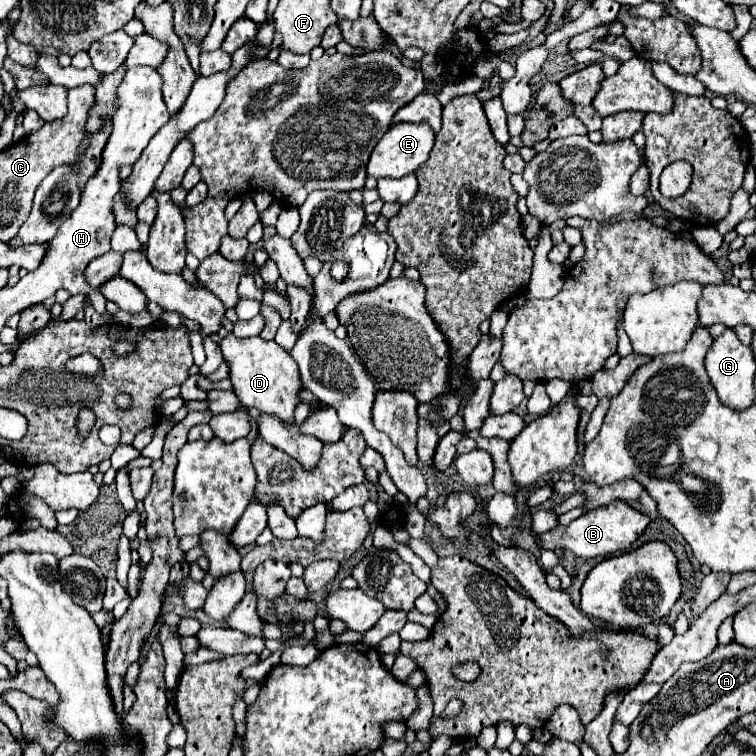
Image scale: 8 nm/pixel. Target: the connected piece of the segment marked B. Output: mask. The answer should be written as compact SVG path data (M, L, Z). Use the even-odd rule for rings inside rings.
M616 500L616 504L608 504L608 508L596 508L596 512L582 514L568 526L556 526L552 532L546 532L544 536L540 536L540 546L548 548L548 550L564 548L580 558L594 558L594 556L626 552L642 536L642 532L648 528L648 524L650 524L648 516L634 510L626 502Z

